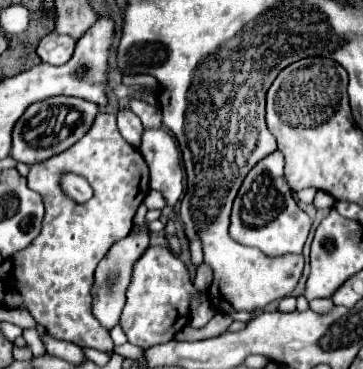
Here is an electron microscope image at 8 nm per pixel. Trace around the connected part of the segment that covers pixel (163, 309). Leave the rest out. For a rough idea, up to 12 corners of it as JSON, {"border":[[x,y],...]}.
{"border":[[164,246],[136,260],[120,326],[148,350],[186,324],[198,288]]}

